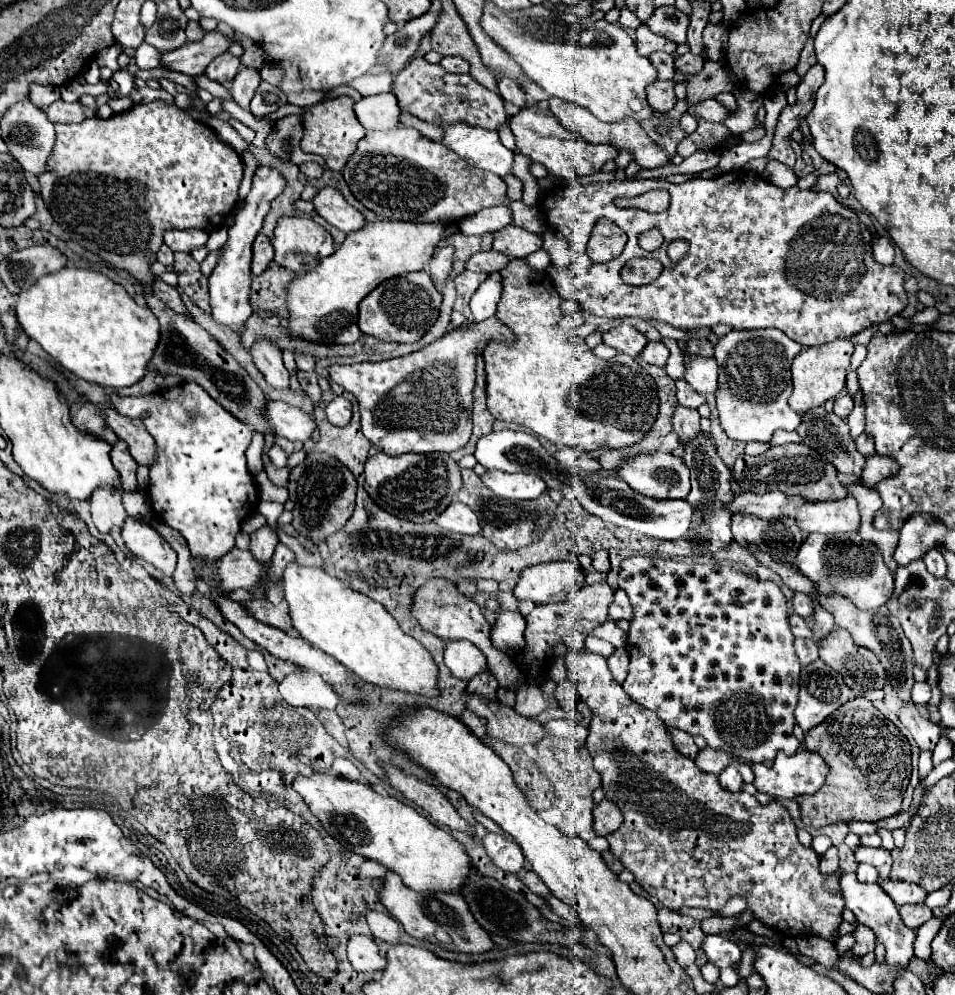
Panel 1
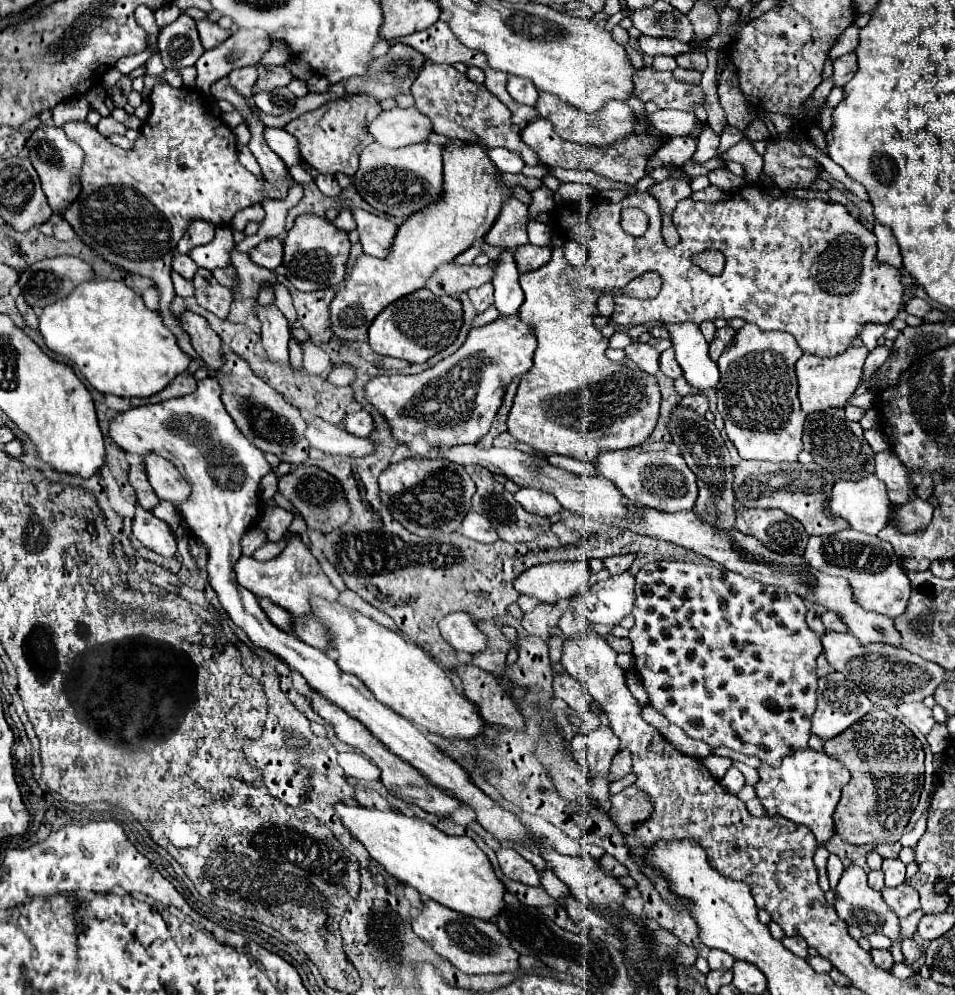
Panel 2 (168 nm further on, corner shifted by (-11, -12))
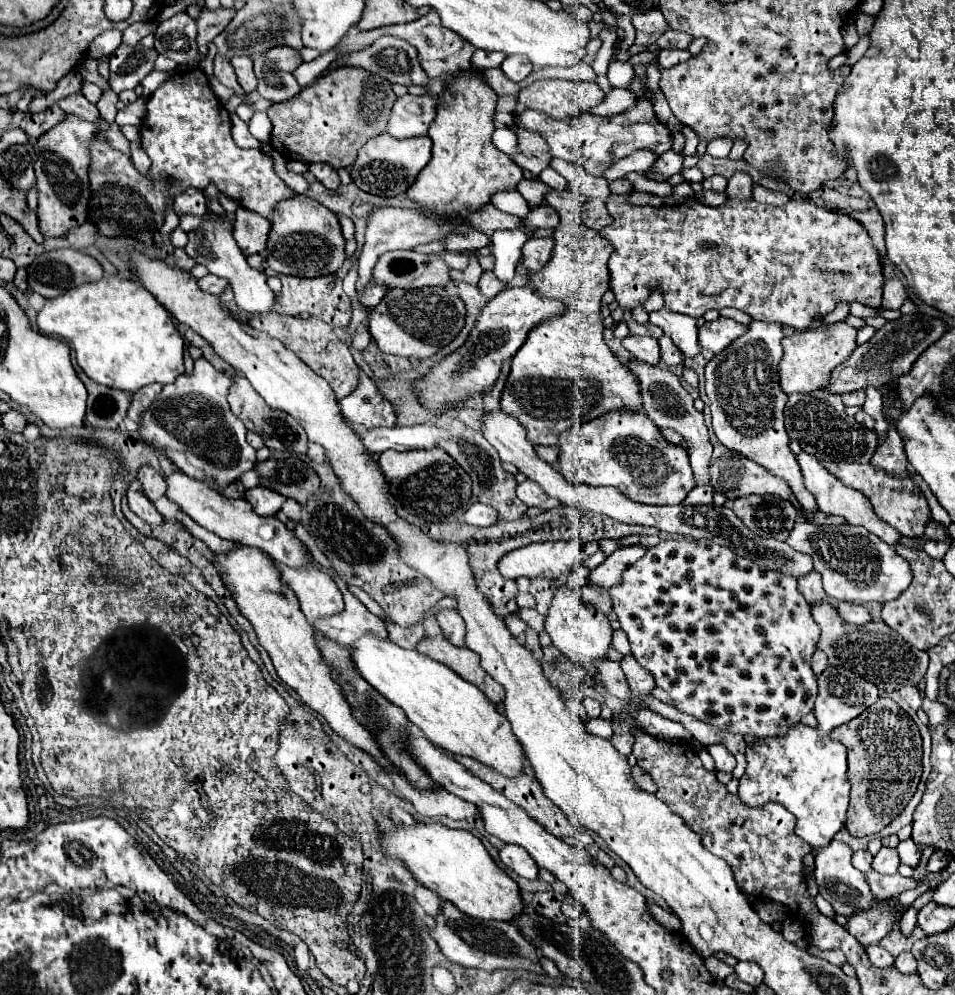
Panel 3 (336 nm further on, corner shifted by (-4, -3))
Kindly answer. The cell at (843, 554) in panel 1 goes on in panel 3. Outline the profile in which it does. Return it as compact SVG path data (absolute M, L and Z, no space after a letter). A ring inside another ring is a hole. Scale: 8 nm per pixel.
M797 522L787 544L813 558L813 568L823 576L823 590L837 602L889 602L899 598L913 578L909 562L903 560L893 546L861 526L817 526L811 522Z

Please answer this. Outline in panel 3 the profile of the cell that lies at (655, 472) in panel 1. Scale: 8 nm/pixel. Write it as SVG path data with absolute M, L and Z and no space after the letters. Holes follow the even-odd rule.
M611 410L595 422L581 422L559 434L559 472L573 484L587 486L615 486L633 502L641 504L677 504L695 488L695 476L687 458L687 448L675 446L661 436L661 430L641 412L627 414L627 410Z

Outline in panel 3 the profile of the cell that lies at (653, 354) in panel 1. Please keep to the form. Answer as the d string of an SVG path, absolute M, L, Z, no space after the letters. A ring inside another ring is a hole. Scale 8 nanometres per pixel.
M661 336L659 338L659 346L661 346L661 360L669 366L673 364L683 364L683 354L679 354L679 348L671 342L671 338Z

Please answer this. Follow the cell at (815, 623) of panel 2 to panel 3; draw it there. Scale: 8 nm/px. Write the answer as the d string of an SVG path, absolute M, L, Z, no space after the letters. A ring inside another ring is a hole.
M811 570L811 574L799 578L799 590L807 598L809 604L825 598L825 590L821 586L821 578L819 578L819 574L815 570Z

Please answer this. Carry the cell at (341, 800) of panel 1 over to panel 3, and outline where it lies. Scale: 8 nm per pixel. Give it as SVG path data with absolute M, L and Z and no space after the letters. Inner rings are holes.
M395 824L391 832L381 834L381 840L383 850L387 850L391 858L399 858L425 888L455 904L463 914L479 920L511 922L515 914L523 912L519 886L493 862L487 848L471 832L453 830L443 824Z

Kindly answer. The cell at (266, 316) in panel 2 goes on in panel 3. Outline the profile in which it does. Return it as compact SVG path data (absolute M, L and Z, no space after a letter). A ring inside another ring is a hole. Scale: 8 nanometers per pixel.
M227 214L213 216L203 226L199 226L199 230L191 230L191 234L187 234L187 236L189 236L189 242L185 246L185 252L191 258L195 258L197 264L203 264L211 274L229 280L229 284L235 292L235 302L241 310L251 312L251 314L271 312L275 294L269 290L269 286L265 282L267 276L247 264L243 252L239 250L235 238L233 238L233 220Z

